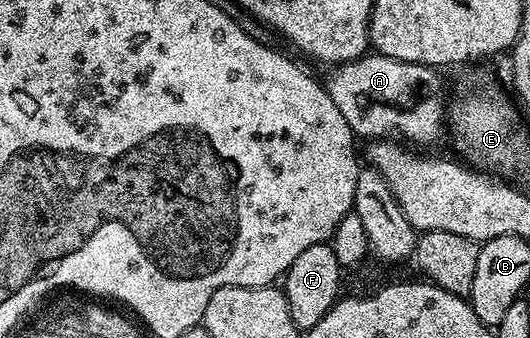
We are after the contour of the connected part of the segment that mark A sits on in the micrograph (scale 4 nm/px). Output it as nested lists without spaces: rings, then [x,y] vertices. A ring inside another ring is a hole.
[[[365,53],[354,61],[339,64],[333,71],[336,72],[326,86],[353,135],[365,135],[368,141],[404,140],[417,143],[412,144],[417,148],[428,149],[431,143],[439,141],[440,134],[445,134],[444,79],[437,68]]]

